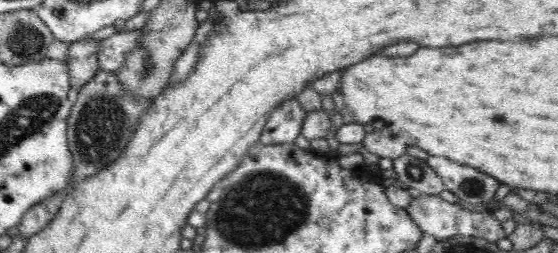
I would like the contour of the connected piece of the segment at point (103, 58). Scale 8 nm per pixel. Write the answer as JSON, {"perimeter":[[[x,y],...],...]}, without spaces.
{"perimeter":[[[117,31],[112,36],[98,40],[98,66],[102,72],[115,72],[122,65],[124,58],[134,50],[139,40],[139,31]]]}

